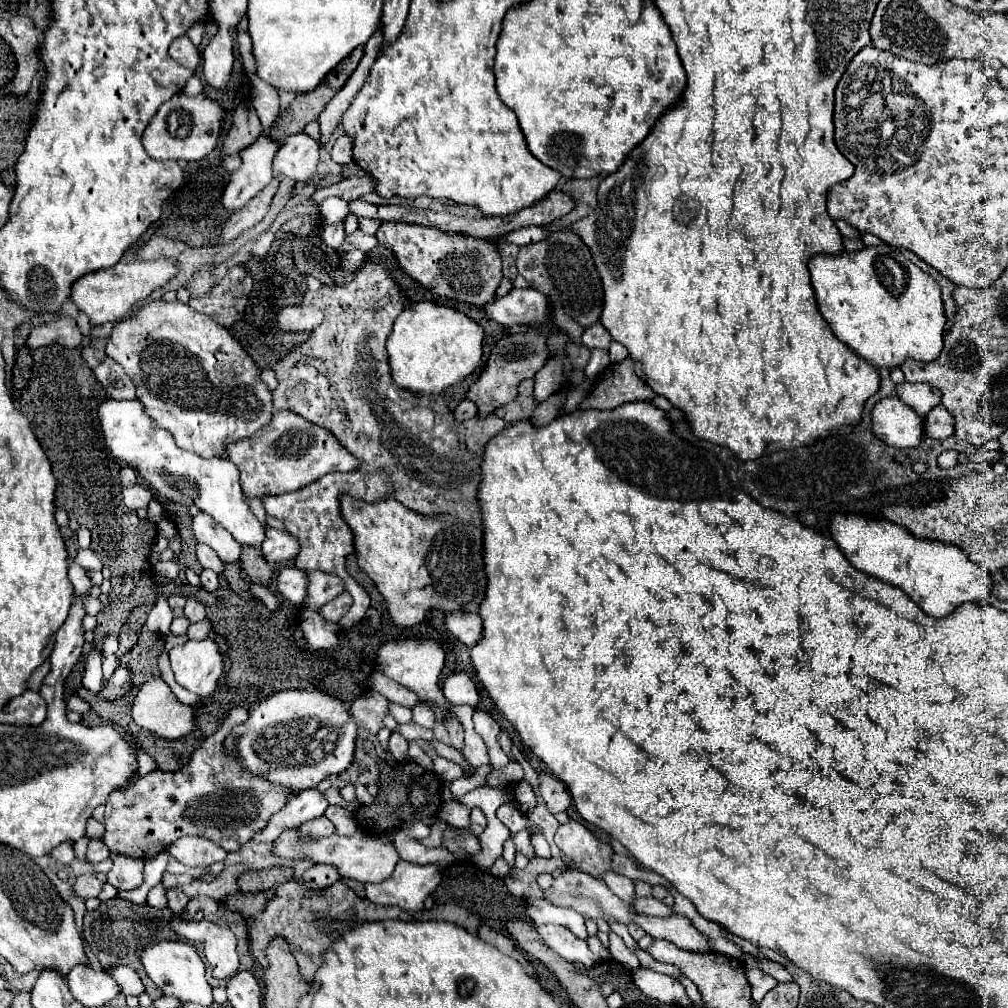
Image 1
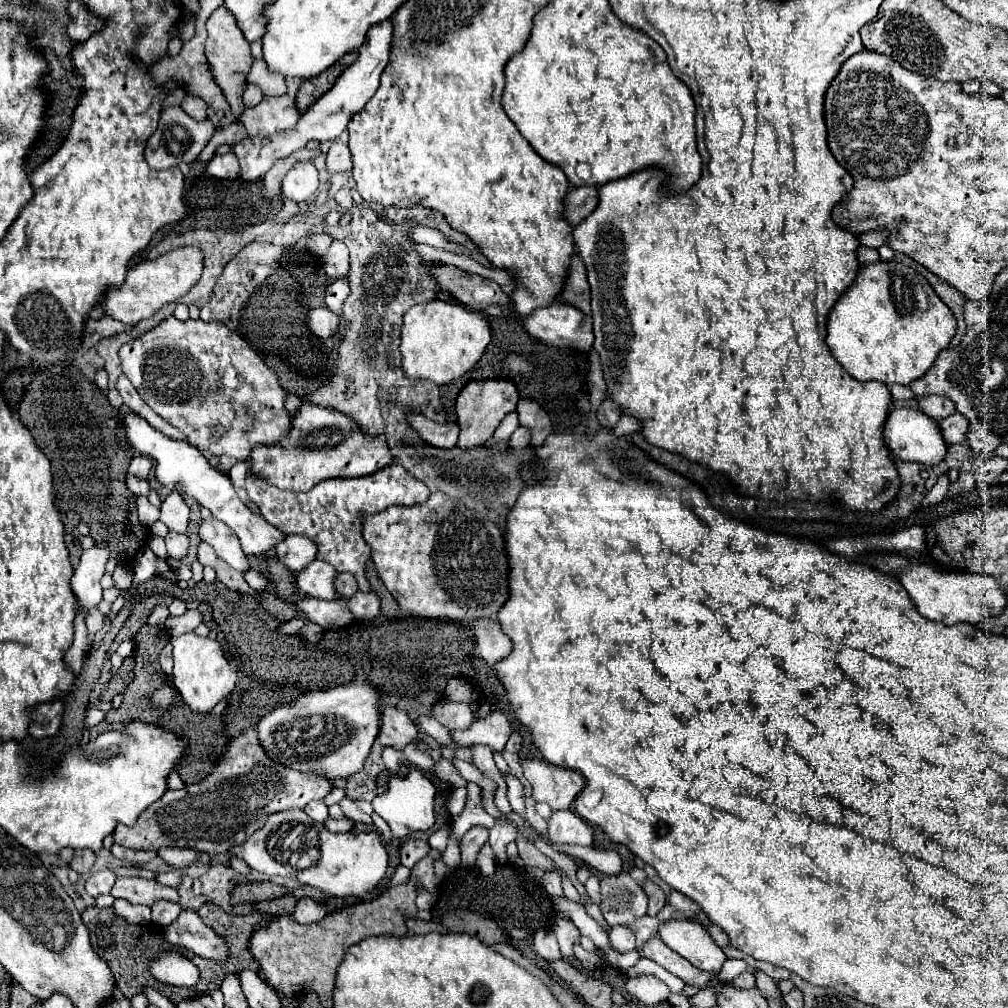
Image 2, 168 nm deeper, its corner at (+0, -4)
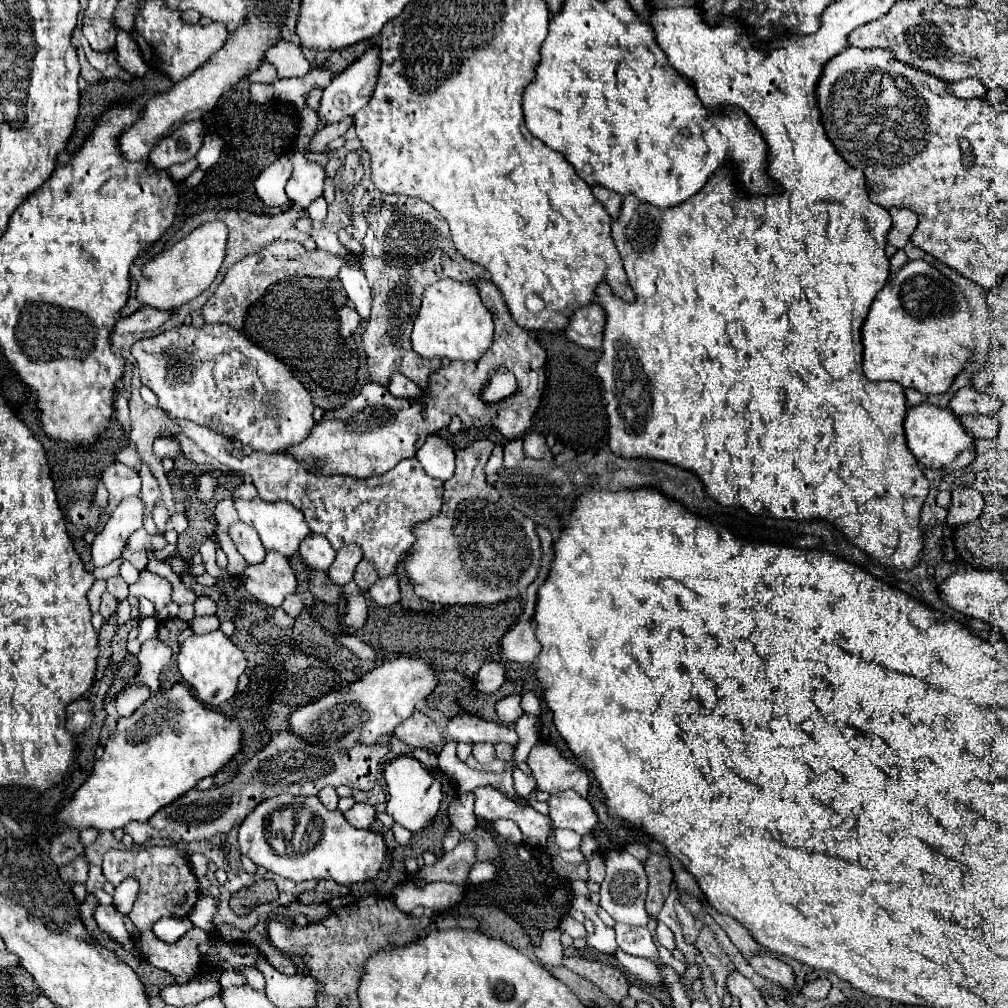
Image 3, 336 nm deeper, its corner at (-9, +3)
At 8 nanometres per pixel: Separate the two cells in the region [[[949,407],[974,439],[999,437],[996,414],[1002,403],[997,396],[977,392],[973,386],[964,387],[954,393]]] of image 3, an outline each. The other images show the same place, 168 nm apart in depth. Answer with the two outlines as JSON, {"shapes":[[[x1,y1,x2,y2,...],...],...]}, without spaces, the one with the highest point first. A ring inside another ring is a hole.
{"shapes":[[[964,387,954,393,949,410,958,417,965,414,983,414,995,417,1002,403,997,396,977,392,975,388]],[[965,414,959,420,968,431,968,434,974,439,992,439,999,437,999,421,996,416]]]}

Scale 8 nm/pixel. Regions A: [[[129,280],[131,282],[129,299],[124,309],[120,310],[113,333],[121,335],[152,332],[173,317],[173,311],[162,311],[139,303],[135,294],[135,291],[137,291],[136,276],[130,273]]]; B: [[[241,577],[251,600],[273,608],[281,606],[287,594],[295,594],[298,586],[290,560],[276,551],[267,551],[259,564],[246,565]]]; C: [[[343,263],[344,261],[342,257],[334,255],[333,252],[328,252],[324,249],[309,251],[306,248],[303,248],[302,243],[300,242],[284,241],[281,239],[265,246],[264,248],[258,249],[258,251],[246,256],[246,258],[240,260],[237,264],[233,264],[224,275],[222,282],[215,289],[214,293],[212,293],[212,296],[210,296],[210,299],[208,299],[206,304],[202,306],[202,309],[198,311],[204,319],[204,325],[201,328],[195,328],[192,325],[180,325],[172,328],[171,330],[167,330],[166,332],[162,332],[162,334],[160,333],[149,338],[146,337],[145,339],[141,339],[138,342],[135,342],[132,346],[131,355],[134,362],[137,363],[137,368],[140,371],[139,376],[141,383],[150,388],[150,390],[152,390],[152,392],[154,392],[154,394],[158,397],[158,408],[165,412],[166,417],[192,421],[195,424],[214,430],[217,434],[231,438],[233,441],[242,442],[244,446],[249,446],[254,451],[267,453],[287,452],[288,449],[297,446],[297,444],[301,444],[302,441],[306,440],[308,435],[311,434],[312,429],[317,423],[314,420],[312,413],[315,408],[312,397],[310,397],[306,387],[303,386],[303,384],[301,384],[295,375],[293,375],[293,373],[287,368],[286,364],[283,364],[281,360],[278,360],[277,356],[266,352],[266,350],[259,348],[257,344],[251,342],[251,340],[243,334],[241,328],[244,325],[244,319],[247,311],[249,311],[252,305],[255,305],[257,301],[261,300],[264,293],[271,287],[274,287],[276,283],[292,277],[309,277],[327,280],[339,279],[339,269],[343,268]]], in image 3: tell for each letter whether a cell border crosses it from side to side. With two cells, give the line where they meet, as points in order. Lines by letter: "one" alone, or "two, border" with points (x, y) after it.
A: two, border (145, 305), (130, 315), (118, 317)
B: one
C: two, border (204, 324), (226, 323), (240, 331)

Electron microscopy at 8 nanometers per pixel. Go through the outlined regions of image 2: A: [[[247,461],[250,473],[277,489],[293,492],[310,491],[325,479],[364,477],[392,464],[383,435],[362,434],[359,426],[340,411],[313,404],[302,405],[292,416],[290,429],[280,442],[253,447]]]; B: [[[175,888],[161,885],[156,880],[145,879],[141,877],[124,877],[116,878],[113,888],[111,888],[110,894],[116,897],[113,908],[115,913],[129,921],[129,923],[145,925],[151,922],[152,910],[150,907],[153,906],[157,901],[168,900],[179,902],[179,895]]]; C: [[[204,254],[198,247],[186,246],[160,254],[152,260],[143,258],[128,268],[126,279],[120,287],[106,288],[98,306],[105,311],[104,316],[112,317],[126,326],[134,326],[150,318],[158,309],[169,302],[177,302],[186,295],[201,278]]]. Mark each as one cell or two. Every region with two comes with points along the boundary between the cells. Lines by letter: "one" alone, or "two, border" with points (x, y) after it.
A: one
B: two, border (116, 898), (122, 897), (127, 901), (146, 904), (149, 907)
C: one

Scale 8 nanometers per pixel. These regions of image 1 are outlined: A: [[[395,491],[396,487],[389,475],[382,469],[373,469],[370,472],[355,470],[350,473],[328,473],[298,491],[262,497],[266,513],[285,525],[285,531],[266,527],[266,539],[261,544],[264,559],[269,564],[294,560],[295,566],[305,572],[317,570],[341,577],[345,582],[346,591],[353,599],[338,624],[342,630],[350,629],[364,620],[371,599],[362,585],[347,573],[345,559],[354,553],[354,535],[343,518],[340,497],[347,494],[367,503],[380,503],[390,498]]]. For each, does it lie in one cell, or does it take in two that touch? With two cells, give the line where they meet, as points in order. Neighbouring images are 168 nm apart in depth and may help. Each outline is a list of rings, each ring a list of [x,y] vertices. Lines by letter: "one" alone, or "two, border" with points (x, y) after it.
A: two, border (285, 530), (298, 540), (299, 551), (295, 559)

